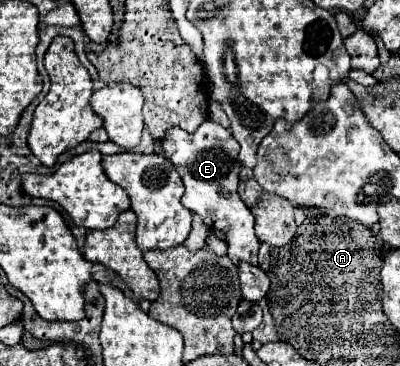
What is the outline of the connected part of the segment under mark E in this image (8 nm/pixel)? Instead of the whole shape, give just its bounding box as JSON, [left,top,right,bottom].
[161,119,259,265]

